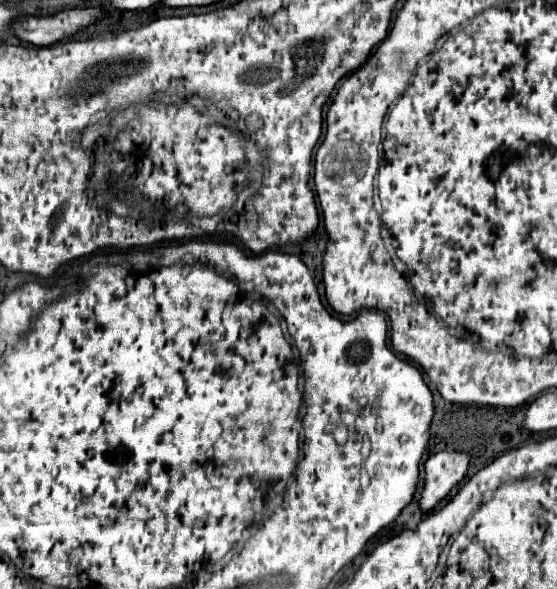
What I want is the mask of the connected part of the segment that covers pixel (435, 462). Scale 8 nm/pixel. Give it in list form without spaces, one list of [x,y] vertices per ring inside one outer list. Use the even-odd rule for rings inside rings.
[[[438,452],[432,454],[424,464],[424,488],[418,498],[422,512],[430,512],[450,490],[462,482],[468,470],[470,456],[464,452]]]

